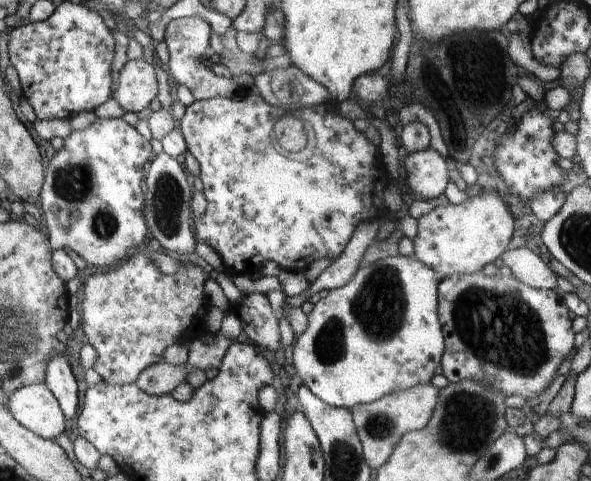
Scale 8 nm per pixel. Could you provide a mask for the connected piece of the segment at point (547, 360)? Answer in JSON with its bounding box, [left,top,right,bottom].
[437,272,575,402]

